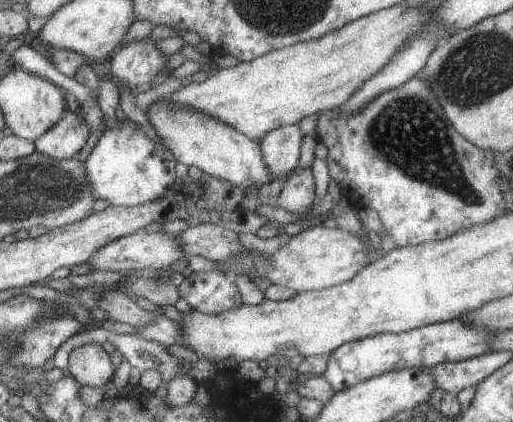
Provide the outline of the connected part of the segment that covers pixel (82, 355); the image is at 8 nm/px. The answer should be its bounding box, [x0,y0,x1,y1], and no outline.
[68,343,117,387]

